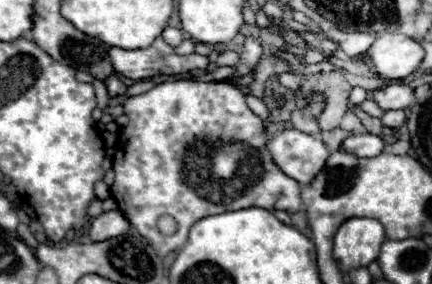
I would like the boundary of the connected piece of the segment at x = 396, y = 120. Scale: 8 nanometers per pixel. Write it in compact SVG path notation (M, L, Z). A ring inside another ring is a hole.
M387 110L381 118L383 126L387 128L401 128L405 124L405 112L403 110Z

